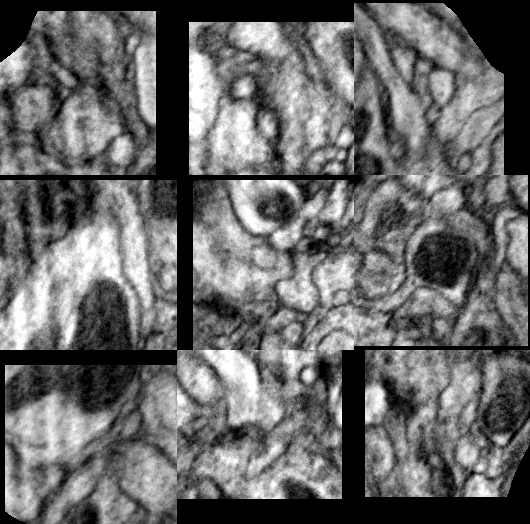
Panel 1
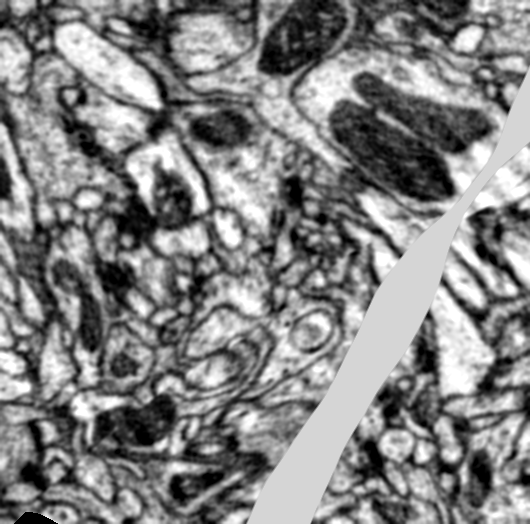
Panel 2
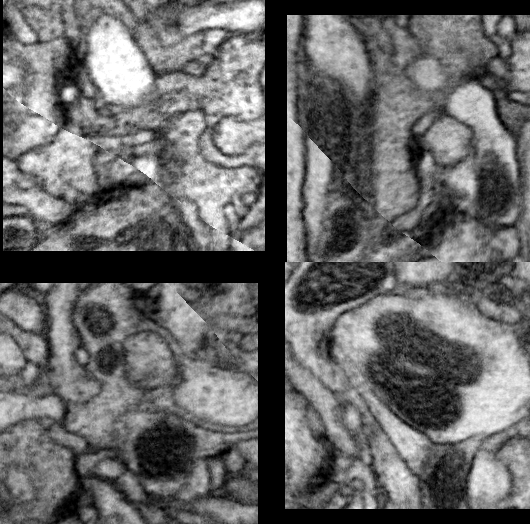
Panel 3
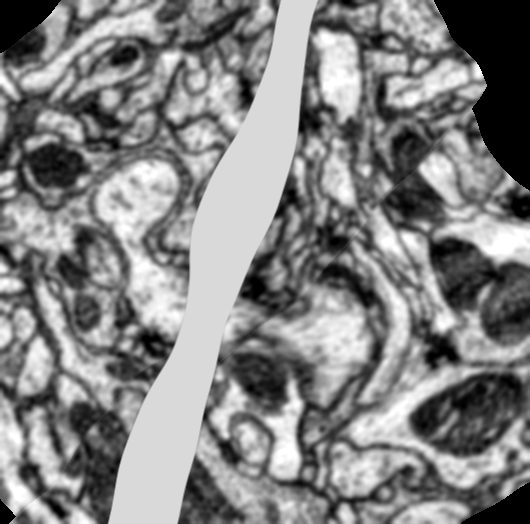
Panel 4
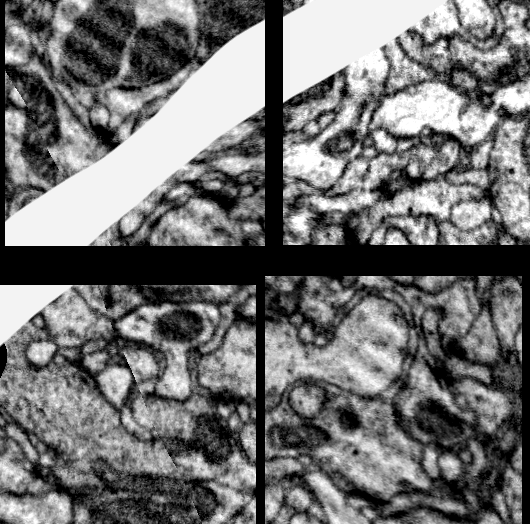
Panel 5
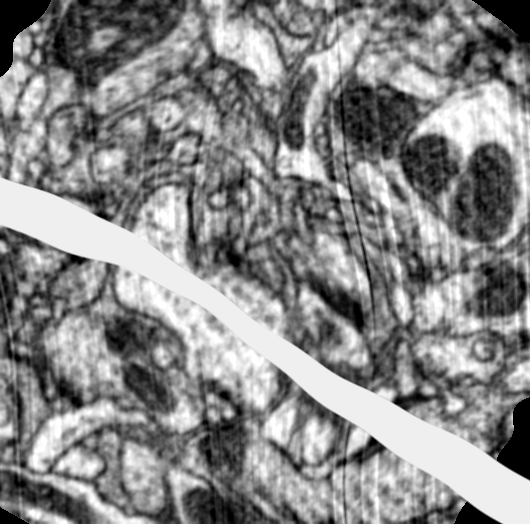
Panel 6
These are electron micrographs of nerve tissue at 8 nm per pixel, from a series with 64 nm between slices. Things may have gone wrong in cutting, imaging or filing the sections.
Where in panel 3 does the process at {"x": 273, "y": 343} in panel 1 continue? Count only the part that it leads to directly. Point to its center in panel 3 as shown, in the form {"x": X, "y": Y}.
{"x": 49, "y": 26}

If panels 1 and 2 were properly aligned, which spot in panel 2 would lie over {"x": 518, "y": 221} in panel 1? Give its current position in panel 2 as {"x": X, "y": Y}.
{"x": 49, "y": 468}

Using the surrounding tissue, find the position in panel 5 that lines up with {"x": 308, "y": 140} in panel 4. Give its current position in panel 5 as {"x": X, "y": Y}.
{"x": 371, "y": 176}

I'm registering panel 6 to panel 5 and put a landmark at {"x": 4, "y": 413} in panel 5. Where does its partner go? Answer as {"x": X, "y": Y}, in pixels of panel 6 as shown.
{"x": 429, "y": 516}

